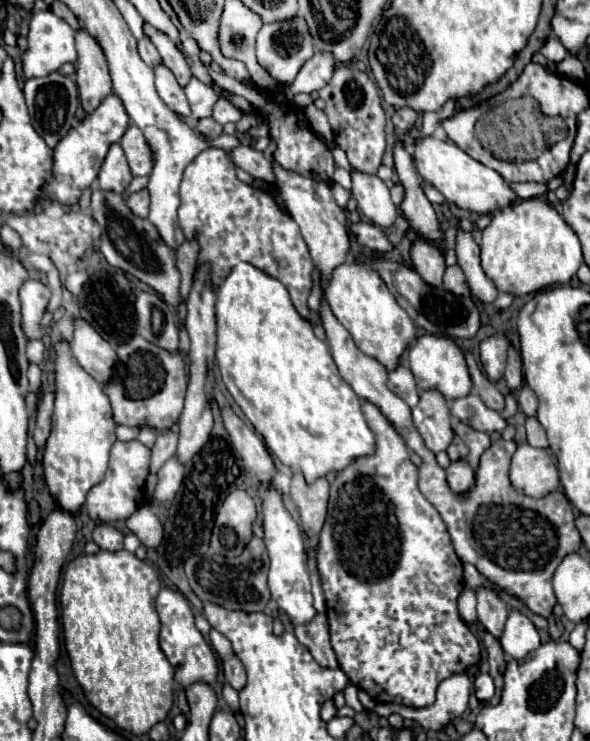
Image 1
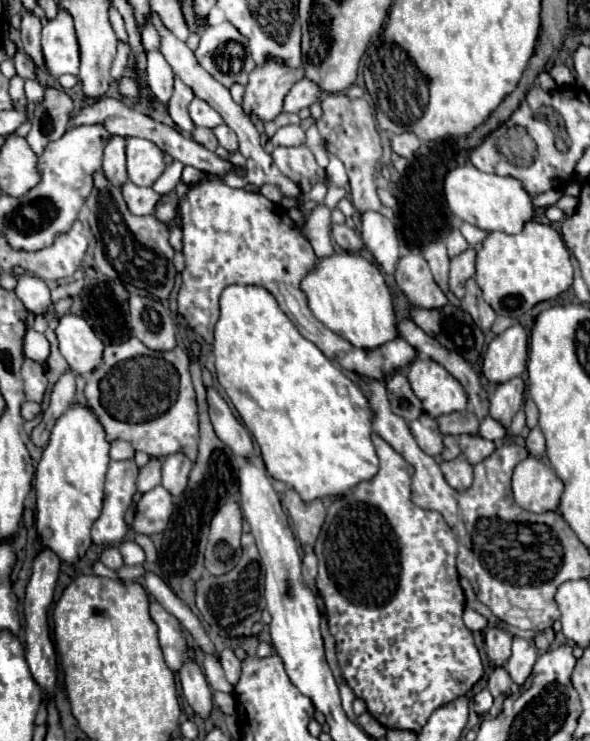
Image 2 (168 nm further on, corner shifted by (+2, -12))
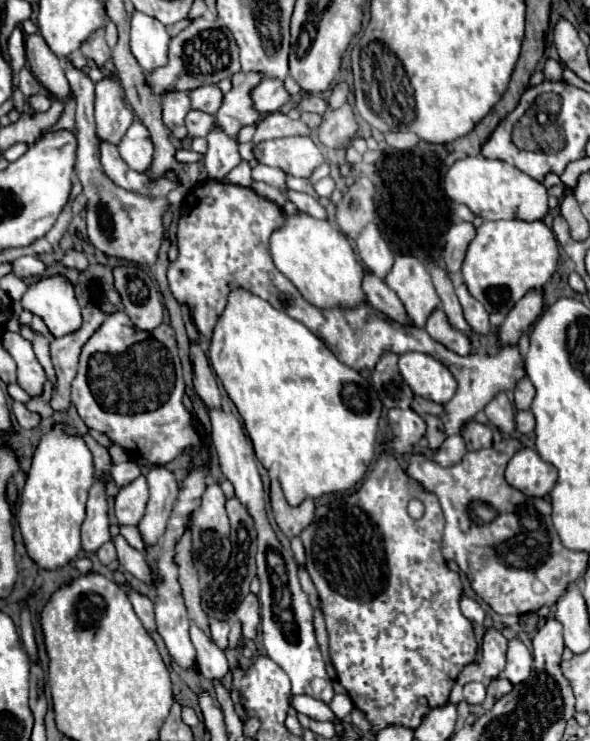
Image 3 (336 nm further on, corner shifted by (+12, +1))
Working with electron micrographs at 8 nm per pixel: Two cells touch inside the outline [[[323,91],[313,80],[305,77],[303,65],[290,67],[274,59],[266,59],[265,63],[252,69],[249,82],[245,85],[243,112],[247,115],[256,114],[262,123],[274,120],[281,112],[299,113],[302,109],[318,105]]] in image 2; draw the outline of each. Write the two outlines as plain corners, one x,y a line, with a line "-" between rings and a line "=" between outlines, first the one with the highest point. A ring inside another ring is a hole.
274,59
252,69
249,82
245,85
243,112
256,114
262,123
274,120
283,112
287,92
301,78
305,78
303,65
290,67
=
307,77
301,78
292,86
290,92
287,92
283,112
299,113
304,108
314,108
313,104
316,106
320,103
321,95
323,95
323,91
318,84
307,79

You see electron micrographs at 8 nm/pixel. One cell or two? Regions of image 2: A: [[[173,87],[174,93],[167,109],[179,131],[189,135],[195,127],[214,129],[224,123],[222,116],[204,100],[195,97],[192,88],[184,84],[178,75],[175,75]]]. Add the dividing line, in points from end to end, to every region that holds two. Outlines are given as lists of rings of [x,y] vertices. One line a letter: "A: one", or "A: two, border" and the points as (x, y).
A: two, border (194, 96), (187, 109), (189, 118), (195, 126)

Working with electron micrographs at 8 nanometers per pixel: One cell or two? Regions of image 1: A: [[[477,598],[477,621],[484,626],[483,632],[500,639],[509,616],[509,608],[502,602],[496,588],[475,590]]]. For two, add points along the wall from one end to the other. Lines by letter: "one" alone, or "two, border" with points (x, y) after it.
A: one

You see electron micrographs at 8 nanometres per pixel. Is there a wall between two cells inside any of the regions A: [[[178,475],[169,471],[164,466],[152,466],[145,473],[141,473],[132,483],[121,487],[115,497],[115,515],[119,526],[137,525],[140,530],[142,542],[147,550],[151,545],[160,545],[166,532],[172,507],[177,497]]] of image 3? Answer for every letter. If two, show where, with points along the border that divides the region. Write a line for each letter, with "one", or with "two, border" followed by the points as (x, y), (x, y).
A: two, border (145, 473), (148, 497), (143, 515), (137, 524)

